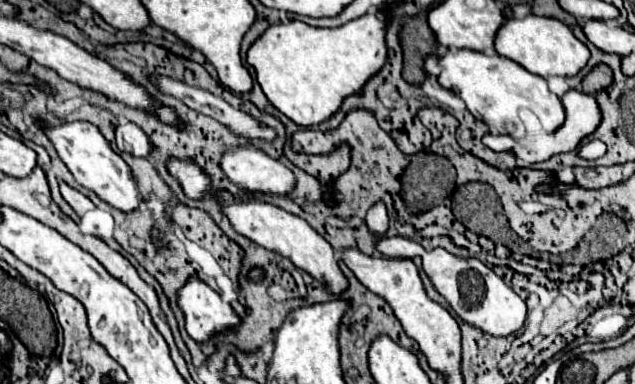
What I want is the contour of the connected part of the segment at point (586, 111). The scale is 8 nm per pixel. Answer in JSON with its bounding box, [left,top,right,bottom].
[482,89,600,163]

